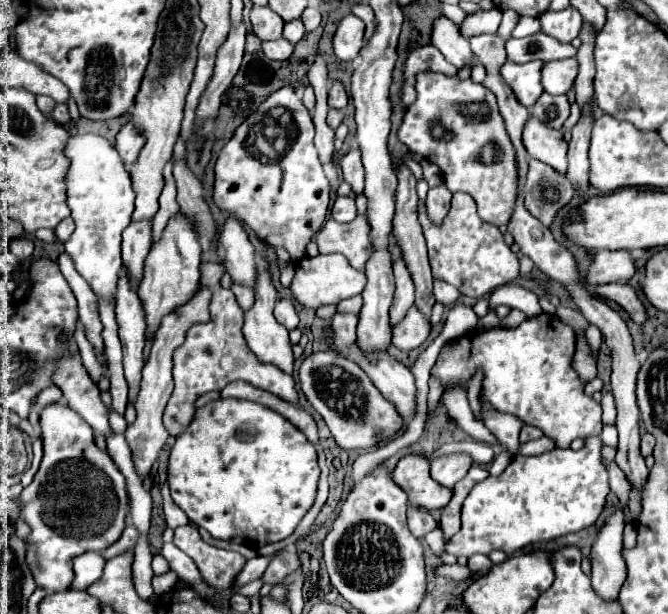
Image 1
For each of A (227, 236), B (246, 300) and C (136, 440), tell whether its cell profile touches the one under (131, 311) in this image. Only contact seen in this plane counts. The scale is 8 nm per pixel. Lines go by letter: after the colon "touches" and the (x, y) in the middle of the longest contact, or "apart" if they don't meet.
A: apart
B: apart
C: touches (140, 382)

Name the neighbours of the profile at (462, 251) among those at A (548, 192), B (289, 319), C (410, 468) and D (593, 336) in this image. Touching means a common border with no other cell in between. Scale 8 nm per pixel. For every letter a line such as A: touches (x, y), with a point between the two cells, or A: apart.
A: apart
B: apart
C: apart
D: apart

